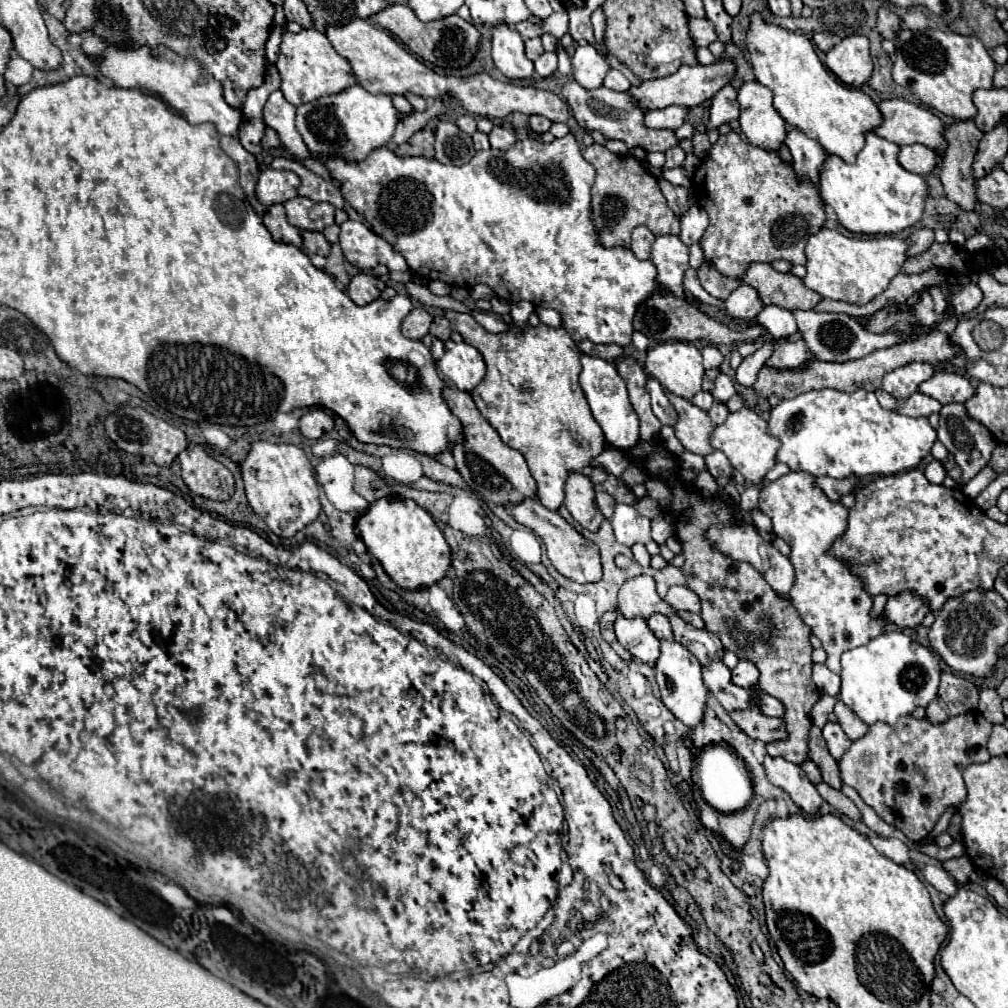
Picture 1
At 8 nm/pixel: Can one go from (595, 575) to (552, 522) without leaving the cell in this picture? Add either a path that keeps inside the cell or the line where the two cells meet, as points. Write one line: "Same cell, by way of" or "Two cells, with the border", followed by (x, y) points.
Same cell, by way of (585, 560), (562, 525)

